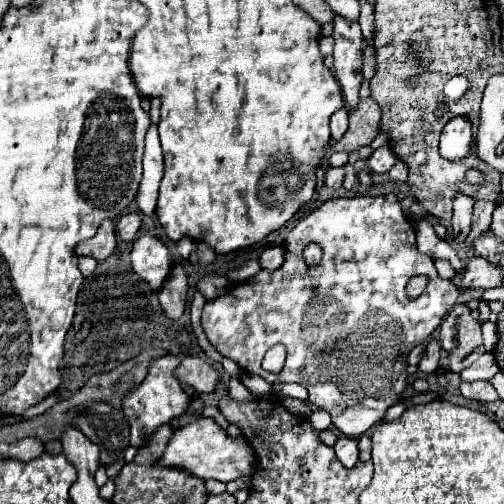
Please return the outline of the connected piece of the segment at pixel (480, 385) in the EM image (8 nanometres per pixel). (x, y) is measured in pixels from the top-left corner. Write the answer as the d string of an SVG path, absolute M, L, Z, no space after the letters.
M476 381L476 383L462 383L460 385L460 393L462 397L466 399L474 399L474 401L496 401L498 399L498 393L496 389L492 387L492 383L488 381Z

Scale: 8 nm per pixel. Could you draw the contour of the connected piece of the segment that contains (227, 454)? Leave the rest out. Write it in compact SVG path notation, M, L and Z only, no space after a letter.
M198 417L196 421L178 429L172 435L172 439L168 441L168 447L166 447L160 463L168 465L168 467L180 467L200 479L216 479L216 481L224 481L224 483L234 481L238 477L250 477L256 471L254 451L252 451L250 443L244 437L236 437L236 439L230 437L226 433L226 429L222 429L210 417Z

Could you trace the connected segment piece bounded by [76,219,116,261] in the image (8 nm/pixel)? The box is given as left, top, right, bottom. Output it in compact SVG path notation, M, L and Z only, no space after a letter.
M104 219L104 223L100 225L100 231L92 239L86 239L76 247L76 255L80 257L92 255L96 261L108 259L114 251L116 251L116 233L114 233L112 219Z

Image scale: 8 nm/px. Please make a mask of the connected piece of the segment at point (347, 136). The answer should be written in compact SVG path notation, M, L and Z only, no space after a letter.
M368 97L362 99L356 107L356 111L348 113L350 125L348 131L344 133L342 139L338 139L334 143L334 151L344 151L344 153L352 153L358 147L370 145L372 139L376 137L378 131L378 123L380 123L380 107L378 103Z

